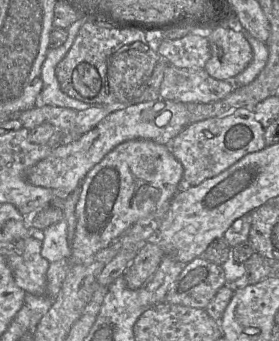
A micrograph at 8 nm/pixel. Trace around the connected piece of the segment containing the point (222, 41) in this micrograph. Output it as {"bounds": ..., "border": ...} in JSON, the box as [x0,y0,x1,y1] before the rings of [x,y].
{"bounds":[203,26,253,81],"border":[[[218,26],[204,35],[208,38],[211,57],[203,70],[213,78],[232,81],[251,62],[253,51],[244,31],[234,30],[226,26]]]}

